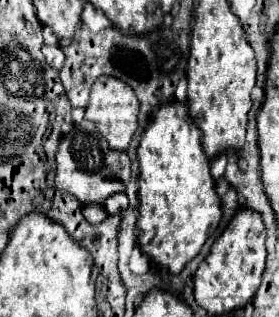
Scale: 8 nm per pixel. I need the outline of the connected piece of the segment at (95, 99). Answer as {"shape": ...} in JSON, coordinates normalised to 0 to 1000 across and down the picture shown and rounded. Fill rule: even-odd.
{"shape":[[[362,237],[341,256],[341,268],[326,281],[326,319],[319,319],[312,350],[305,350],[305,375],[326,375],[348,388],[348,407],[384,438],[398,470],[448,476],[462,464],[462,451],[498,401],[491,363],[498,363],[498,312],[455,262],[441,262],[419,243],[391,243],[391,237]]]}

